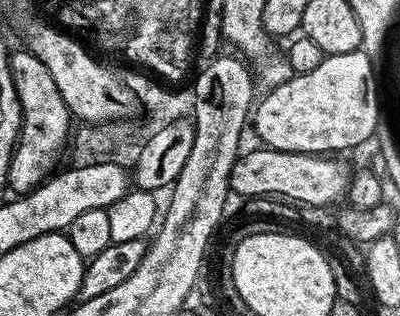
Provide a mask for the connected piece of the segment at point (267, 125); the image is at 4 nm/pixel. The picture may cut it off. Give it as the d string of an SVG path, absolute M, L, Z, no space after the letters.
M360 48L352 49L349 53L330 53L322 56L320 63L314 69L290 76L289 80L272 86L268 92L262 101L260 98L256 102L255 112L251 117L251 129L265 140L262 142L268 148L278 149L284 153L337 155L333 153L339 152L340 149L353 149L356 145L363 144L372 133L374 136L378 132L379 85L375 80L373 62Z

